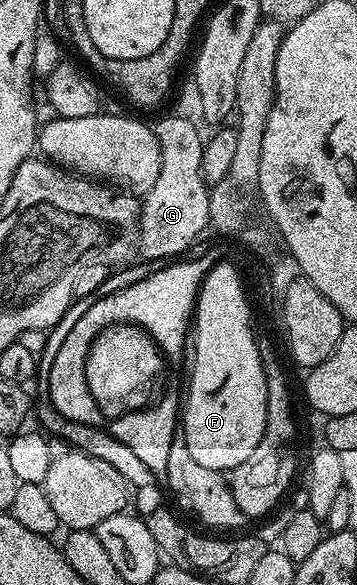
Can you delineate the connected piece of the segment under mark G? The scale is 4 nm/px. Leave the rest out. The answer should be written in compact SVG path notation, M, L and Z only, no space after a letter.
M164 116L161 118L160 121L157 122L157 124L154 124L154 131L156 133L156 137L158 138L158 146L160 147L160 169L158 170L158 178L154 182L154 186L152 187L152 189L149 192L143 193L143 196L142 196L142 203L140 206L140 235L138 237L138 252L139 252L139 255L141 255L141 254L144 255L145 258L148 260L160 260L160 261L156 261L156 262L164 262L164 261L167 261L169 258L176 258L176 257L179 257L181 254L184 254L184 253L179 254L179 252L186 251L187 248L190 247L191 244L194 243L195 240L198 239L199 236L203 234L204 227L206 227L206 228L209 227L210 218L211 218L211 198L209 196L209 191L210 191L209 185L204 183L204 167L202 166L202 154L204 153L205 141L202 139L202 136L201 136L201 140L200 140L199 130L196 129L195 126L192 125L191 122L188 121L187 118L184 116Z

